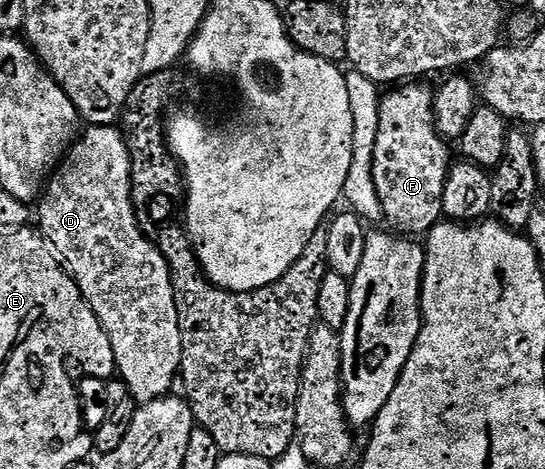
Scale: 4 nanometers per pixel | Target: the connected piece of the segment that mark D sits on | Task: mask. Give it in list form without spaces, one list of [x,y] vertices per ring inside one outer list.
[[[92,126],[87,129],[88,133],[81,135],[68,149],[63,160],[53,171],[42,195],[39,197],[40,225],[38,231],[48,241],[53,252],[62,261],[65,269],[70,273],[72,281],[78,286],[78,290],[84,296],[84,301],[92,307],[98,322],[104,328],[105,334],[110,338],[110,346],[114,350],[116,359],[115,371],[119,379],[123,380],[128,388],[128,394],[137,405],[143,406],[152,400],[163,400],[169,395],[172,383],[177,383],[180,363],[182,362],[182,334],[180,333],[180,319],[178,318],[178,306],[176,295],[172,285],[172,269],[168,267],[166,258],[160,252],[159,247],[151,239],[144,237],[141,221],[136,219],[136,205],[132,203],[132,154],[129,141],[123,131],[116,126]]]

